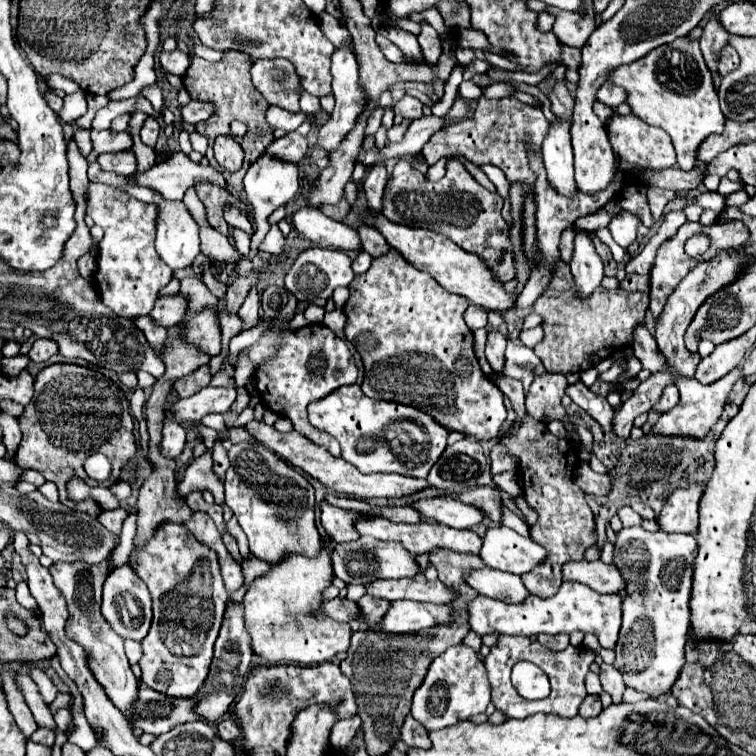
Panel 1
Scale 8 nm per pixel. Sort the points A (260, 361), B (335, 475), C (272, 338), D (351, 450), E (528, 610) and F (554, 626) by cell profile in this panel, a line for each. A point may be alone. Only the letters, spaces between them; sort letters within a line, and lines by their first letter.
A C
B
D
E F

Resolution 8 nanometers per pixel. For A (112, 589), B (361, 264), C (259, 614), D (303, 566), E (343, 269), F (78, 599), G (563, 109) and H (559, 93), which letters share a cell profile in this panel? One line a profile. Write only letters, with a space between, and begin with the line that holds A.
A
B
C D
E
F
G H

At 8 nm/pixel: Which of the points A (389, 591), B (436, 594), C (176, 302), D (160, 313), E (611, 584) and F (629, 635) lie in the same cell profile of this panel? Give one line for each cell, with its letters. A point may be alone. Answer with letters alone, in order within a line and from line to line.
A B
C D
E
F

